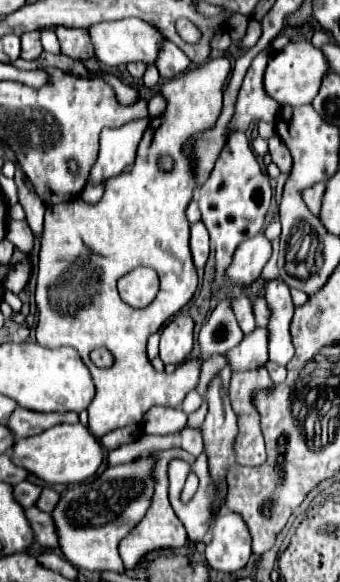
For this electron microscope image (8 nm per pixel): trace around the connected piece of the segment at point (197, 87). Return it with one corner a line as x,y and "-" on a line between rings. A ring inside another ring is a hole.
215,58
165,82
159,92
167,98
167,110
159,116
161,124
155,132
151,120
137,148
133,170
109,178
105,182
105,194
97,204
73,200
69,204
51,206
45,212
35,290
39,310
37,342
45,348
71,346
81,354
97,388
87,408
89,428
97,436
115,428
139,424
151,406
179,406
187,392
199,382
202,358
187,359
172,376
157,372
147,358
147,338
175,316
197,290
197,270
191,260
189,222
185,218
195,180
191,160
181,148
189,136
215,124
229,72
229,58
-
161,156
173,158
171,172
159,172
157,162
-
137,266
153,268
161,282
157,298
141,310
127,306
117,292
117,280
-
69,268
69,276
63,276
-
95,348
107,348
113,354
113,364
109,368
97,368
91,362
89,352

